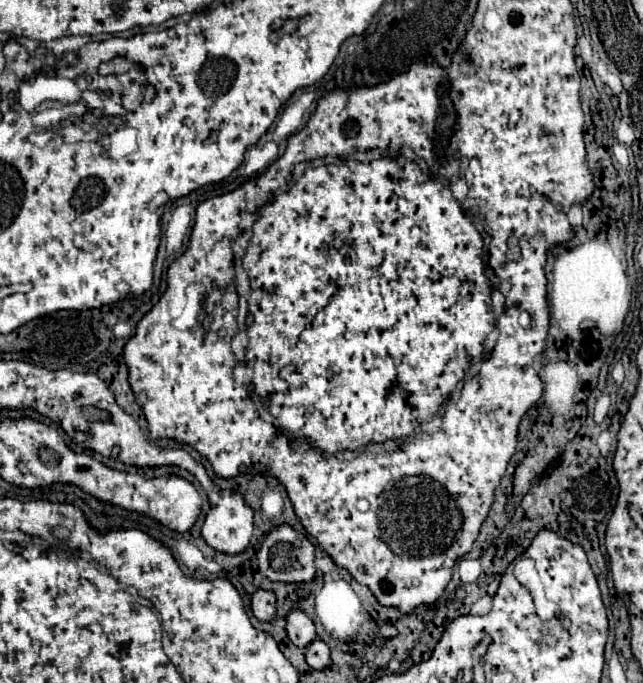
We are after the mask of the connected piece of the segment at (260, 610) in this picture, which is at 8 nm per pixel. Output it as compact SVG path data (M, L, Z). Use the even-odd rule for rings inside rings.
M258 589L252 593L252 613L258 621L272 621L276 617L276 597L272 591Z

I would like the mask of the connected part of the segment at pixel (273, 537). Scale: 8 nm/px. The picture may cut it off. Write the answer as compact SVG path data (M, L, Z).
M290 525L270 531L258 551L258 567L270 581L312 581L314 545Z

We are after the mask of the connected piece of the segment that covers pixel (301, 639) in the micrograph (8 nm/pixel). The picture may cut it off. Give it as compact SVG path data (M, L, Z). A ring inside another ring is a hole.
M290 611L286 615L286 631L288 631L288 637L290 641L296 645L296 647L306 647L310 641L316 639L316 629L314 629L314 623L312 619L302 613L302 611Z

